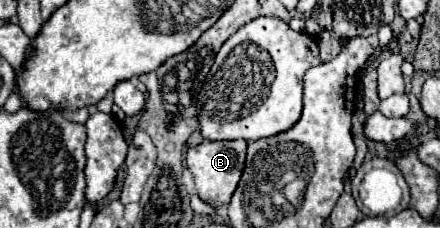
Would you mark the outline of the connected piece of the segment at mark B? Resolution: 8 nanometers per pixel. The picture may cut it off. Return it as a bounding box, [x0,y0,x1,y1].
[187,139,247,207]

